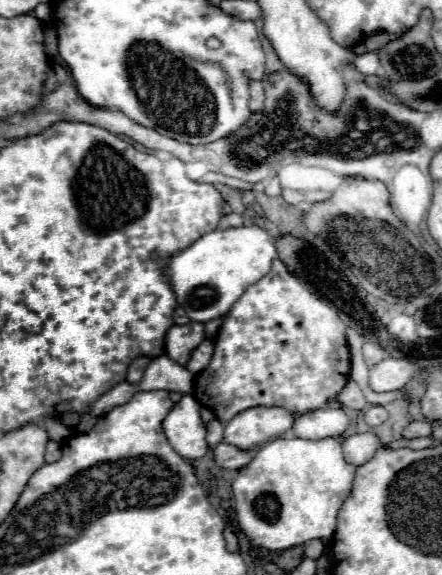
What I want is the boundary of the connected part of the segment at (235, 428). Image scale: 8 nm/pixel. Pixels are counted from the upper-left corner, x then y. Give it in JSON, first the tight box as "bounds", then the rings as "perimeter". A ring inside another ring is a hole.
{"bounds":[222,407,294,451],"perimeter":[[[252,407],[226,423],[222,441],[242,451],[250,451],[270,439],[282,437],[290,431],[292,423],[294,415],[282,407]]]}

